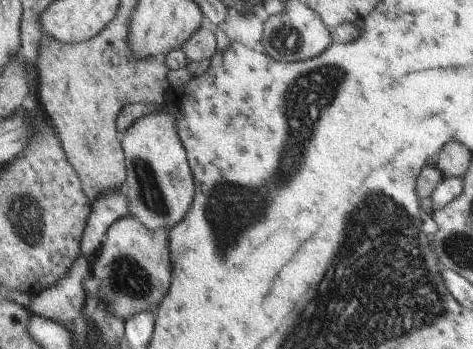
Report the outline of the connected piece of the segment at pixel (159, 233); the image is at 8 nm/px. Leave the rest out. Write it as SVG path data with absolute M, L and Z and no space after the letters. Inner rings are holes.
M126 214L108 231L103 248L99 251L99 257L93 270L93 275L99 278L102 283L96 296L91 296L89 307L95 304L95 299L104 301L111 308L109 311L116 316L122 317L124 322L130 319L136 312L156 310L162 300L169 292L172 279L171 257L168 251L168 232L164 229L152 230L140 219Z

